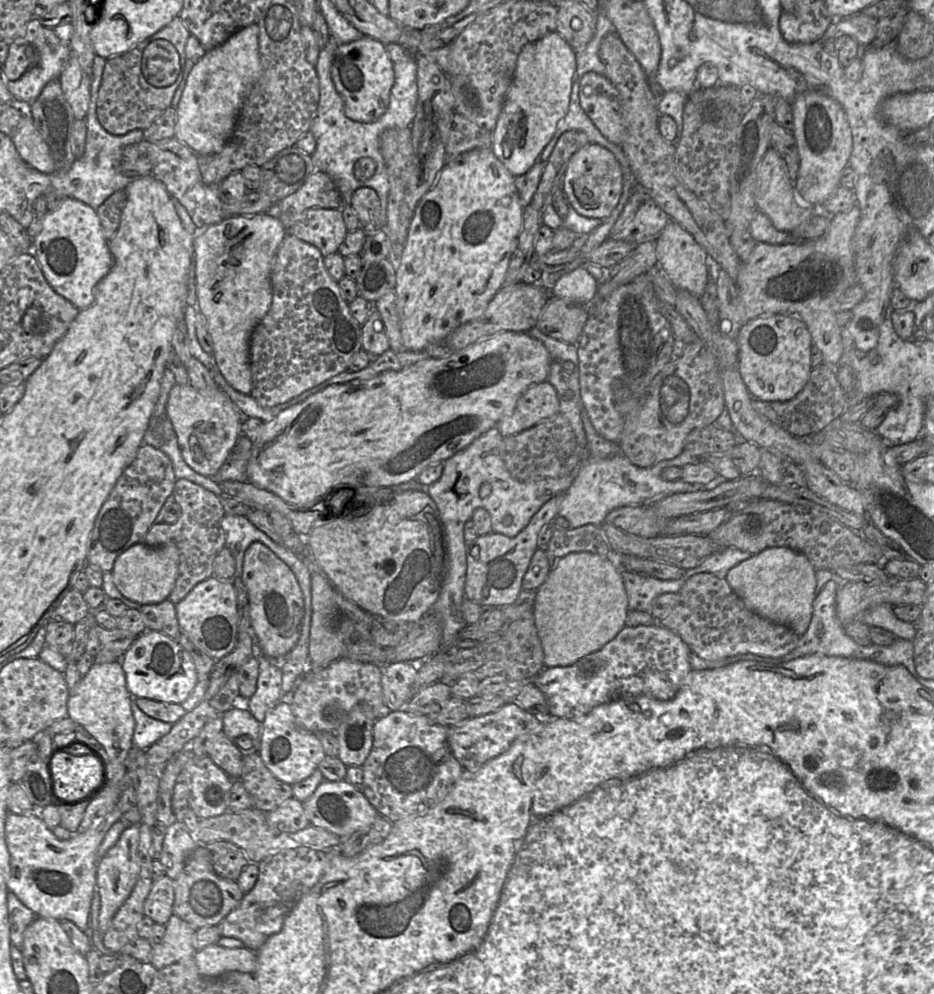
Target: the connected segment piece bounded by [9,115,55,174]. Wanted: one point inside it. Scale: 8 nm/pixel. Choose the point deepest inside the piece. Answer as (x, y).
(27, 139)

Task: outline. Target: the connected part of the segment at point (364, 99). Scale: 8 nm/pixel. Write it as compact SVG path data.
M369 36L339 44L334 51L330 67L333 83L343 98L344 113L351 120L371 123L378 120L387 110L390 92L394 84L394 63L387 47Z

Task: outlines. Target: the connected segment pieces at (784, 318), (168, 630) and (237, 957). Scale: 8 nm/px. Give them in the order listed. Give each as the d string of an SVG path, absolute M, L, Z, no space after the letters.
M769 314L745 323L738 335L738 370L750 395L762 401L788 401L805 386L811 371L810 332L792 315Z
M170 600L158 604L141 605L139 612L143 614L147 630L161 632L176 642L183 634L177 620L175 604Z
M214 943L198 950L193 958L205 977L216 977L228 971L254 974L257 968L256 952L246 946L225 948Z

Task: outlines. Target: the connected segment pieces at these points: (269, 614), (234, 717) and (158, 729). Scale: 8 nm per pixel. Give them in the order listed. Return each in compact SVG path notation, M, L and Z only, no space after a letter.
M253 542L246 550L242 578L249 593L251 626L260 653L270 660L281 660L296 646L301 634L304 602L299 583L290 568L260 542Z
M233 708L223 715L223 733L231 740L247 735L252 739L253 747L242 751L245 755L259 753L262 740L262 725L249 710Z
M132 697L132 713L135 719L135 731L133 735L133 747L146 750L160 738L167 735L173 724L157 720L145 714L136 704L138 697Z

